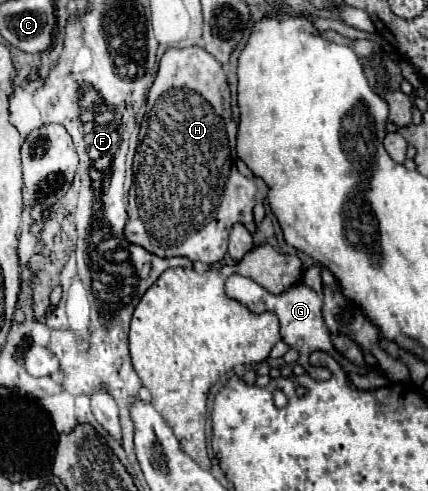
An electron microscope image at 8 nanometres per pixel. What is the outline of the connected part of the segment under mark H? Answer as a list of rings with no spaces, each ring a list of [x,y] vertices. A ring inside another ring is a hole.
[[[191,46],[191,48],[183,48],[183,50],[177,50],[177,48],[169,48],[161,62],[159,62],[159,72],[157,72],[157,78],[149,90],[149,96],[147,96],[147,114],[145,114],[145,120],[141,124],[141,134],[139,134],[139,146],[137,146],[137,152],[135,152],[135,160],[133,160],[133,186],[129,190],[129,220],[127,220],[127,226],[125,226],[125,238],[131,242],[131,244],[137,244],[141,248],[145,248],[147,252],[155,254],[155,256],[161,256],[161,258],[171,258],[171,256],[185,256],[189,260],[201,260],[205,264],[215,264],[219,262],[225,252],[227,252],[227,238],[229,238],[229,232],[233,228],[233,224],[241,223],[247,227],[253,234],[256,229],[256,223],[253,217],[253,208],[257,202],[263,202],[267,198],[267,184],[261,180],[261,178],[245,178],[239,170],[237,170],[237,154],[235,154],[235,134],[237,134],[237,124],[231,116],[231,104],[229,104],[229,86],[227,86],[227,78],[225,78],[225,72],[223,72],[223,66],[209,54],[205,52],[205,48],[201,46]]]

